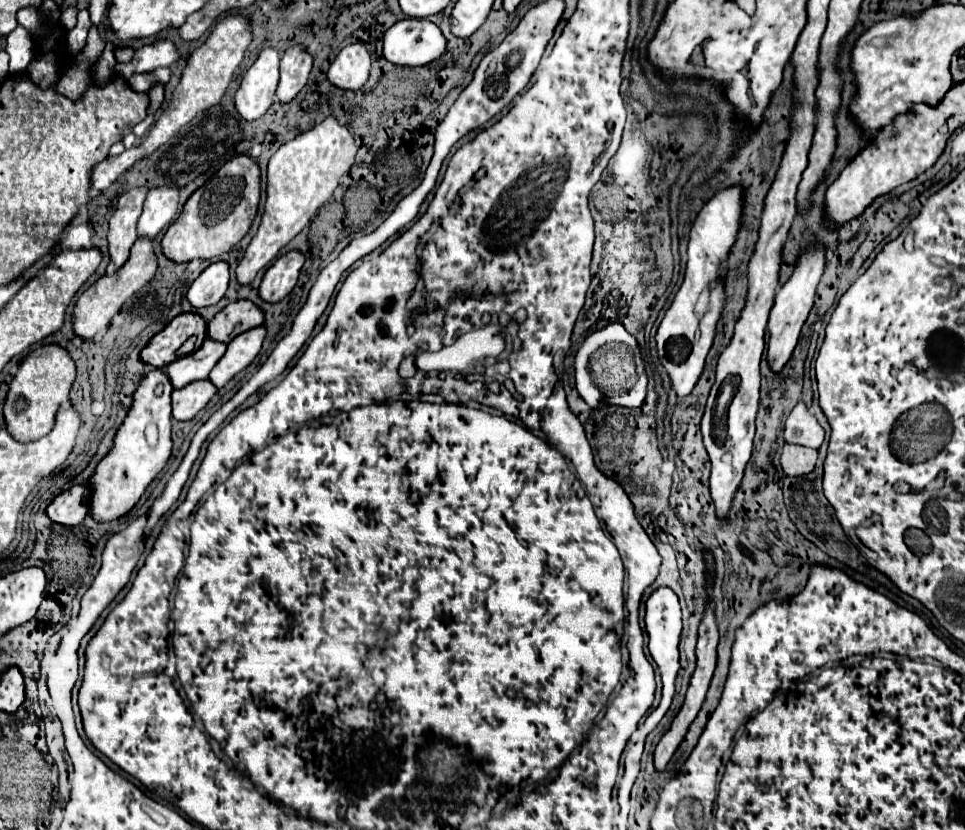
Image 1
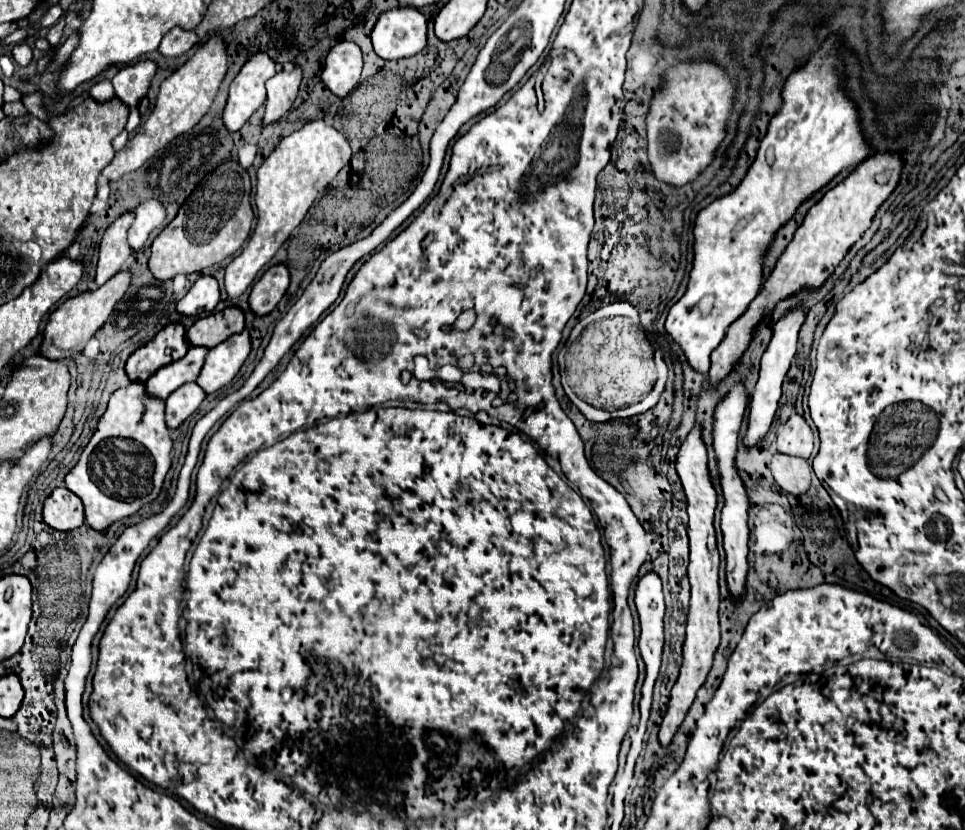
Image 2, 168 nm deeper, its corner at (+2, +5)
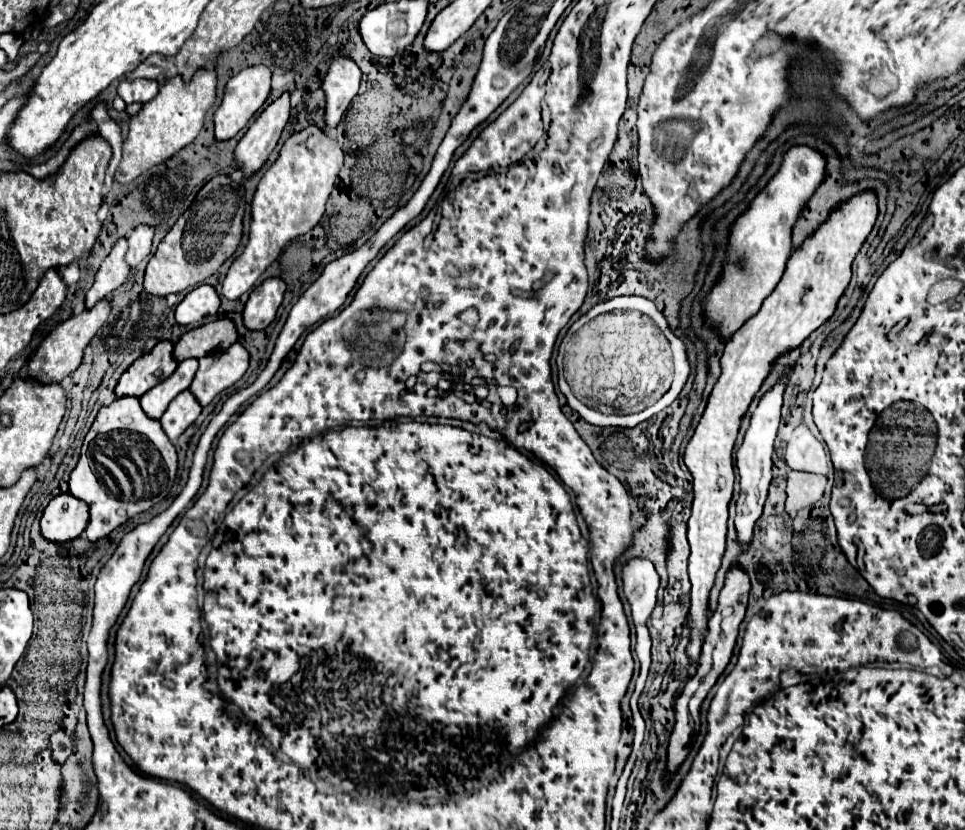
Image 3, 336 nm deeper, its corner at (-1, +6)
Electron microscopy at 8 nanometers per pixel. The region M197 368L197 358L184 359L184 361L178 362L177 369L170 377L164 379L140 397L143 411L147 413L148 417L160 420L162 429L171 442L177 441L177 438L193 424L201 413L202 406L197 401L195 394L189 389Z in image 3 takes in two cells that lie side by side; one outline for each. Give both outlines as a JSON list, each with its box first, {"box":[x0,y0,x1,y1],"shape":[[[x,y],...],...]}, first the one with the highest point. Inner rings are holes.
[{"box":[140,358,198,420],"shape":[[[190,358],[178,362],[177,369],[170,377],[164,379],[147,393],[140,397],[141,408],[147,413],[148,417],[160,420],[169,403],[185,391],[189,389],[195,372],[198,368],[198,359]]]},{"box":[160,389,202,442],"shape":[[[190,389],[182,391],[169,403],[160,422],[171,442],[177,441],[177,438],[193,424],[199,417],[201,409],[202,406]]]}]

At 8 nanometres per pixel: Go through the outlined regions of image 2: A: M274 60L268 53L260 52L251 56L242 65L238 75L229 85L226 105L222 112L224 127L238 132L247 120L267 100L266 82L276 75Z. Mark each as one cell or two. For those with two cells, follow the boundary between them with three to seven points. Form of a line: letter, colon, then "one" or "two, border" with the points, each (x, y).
A: one

